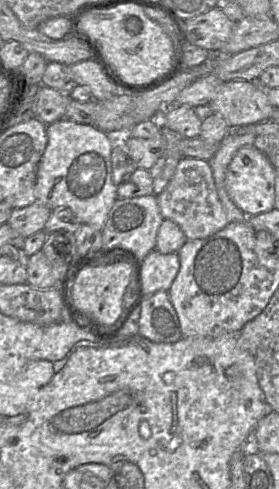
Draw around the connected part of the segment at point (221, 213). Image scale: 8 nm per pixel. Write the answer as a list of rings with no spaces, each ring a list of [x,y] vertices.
[[[183,157],[168,185],[157,196],[157,201],[162,217],[176,223],[188,240],[207,238],[229,223],[207,160]]]

